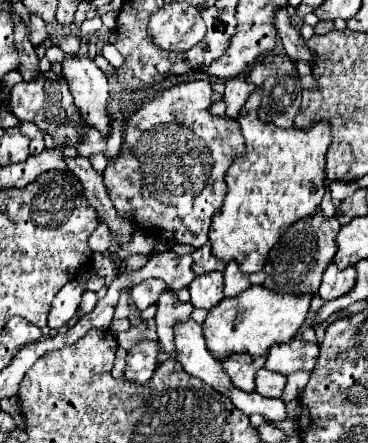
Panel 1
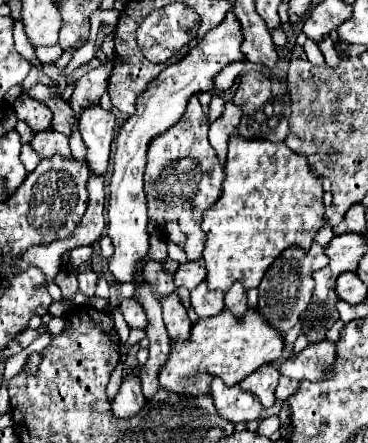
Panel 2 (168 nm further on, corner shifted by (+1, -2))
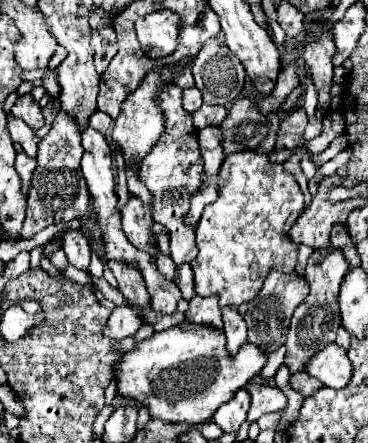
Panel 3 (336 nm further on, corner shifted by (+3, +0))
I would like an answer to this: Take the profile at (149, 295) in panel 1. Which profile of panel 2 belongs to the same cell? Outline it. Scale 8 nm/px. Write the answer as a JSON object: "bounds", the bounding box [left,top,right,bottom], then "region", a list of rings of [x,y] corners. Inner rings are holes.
{"bounds":[120,298,146,328],"region":[[[124,298],[120,304],[124,320],[130,328],[146,328],[146,312],[136,298]]]}

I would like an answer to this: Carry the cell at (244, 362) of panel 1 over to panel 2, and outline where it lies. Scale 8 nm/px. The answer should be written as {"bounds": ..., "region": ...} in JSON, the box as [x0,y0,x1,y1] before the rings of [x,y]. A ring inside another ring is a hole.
{"bounds":[238,364,280,408],"region":[[[268,364],[268,366],[260,366],[260,370],[254,370],[252,374],[248,374],[248,378],[244,378],[238,386],[242,390],[252,392],[262,402],[262,406],[270,408],[276,400],[274,398],[274,388],[276,388],[278,376],[280,376],[278,368]]]}

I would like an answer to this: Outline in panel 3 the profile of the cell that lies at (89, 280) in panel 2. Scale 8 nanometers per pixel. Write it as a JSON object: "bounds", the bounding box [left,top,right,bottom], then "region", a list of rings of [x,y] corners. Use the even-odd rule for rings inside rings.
{"bounds":[62,230,90,270],"region":[[[68,230],[62,234],[62,250],[72,266],[86,270],[90,264],[90,244],[82,230]]]}

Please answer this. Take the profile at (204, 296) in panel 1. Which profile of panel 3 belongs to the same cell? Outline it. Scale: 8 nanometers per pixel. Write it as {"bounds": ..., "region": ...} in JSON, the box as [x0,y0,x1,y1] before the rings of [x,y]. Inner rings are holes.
{"bounds":[186,296,222,330],"region":[[[194,296],[190,300],[190,308],[186,310],[186,322],[214,326],[214,328],[222,330],[222,314],[220,314],[220,306],[218,306],[218,296],[210,296],[210,298]]]}

